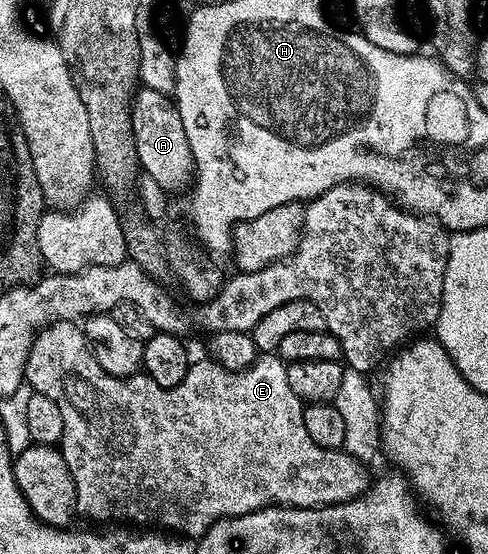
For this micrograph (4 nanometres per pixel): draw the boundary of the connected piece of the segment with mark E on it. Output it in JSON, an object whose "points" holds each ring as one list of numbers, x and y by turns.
{"points":[[58,321,40,330,29,352,29,360,25,366,25,377,33,392,41,392,54,402,58,402,58,410,62,410,62,438,58,445,60,453,66,458,66,466,74,478,76,491,76,510,81,517,89,516,92,520,133,520,136,524,152,526,157,520,159,527,189,538,199,538,212,525,214,520,222,520,225,516,241,516,265,502,275,502,280,506,295,508,318,508,321,504,341,504,347,500,364,495,370,484,359,472,358,461,351,454,338,448,323,448,310,438,304,421,304,404,290,390,290,381,286,379,286,364,276,354,260,354,248,368,240,372,231,372,223,368,211,358,189,363,186,378,173,388,158,386,148,376,137,374,127,378,111,376,98,366,92,353,92,346,84,336,83,327,73,321]]}

